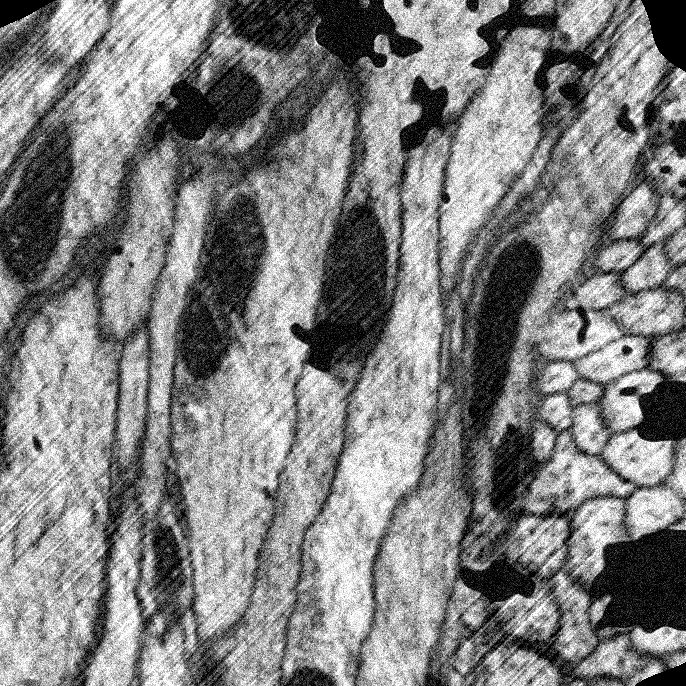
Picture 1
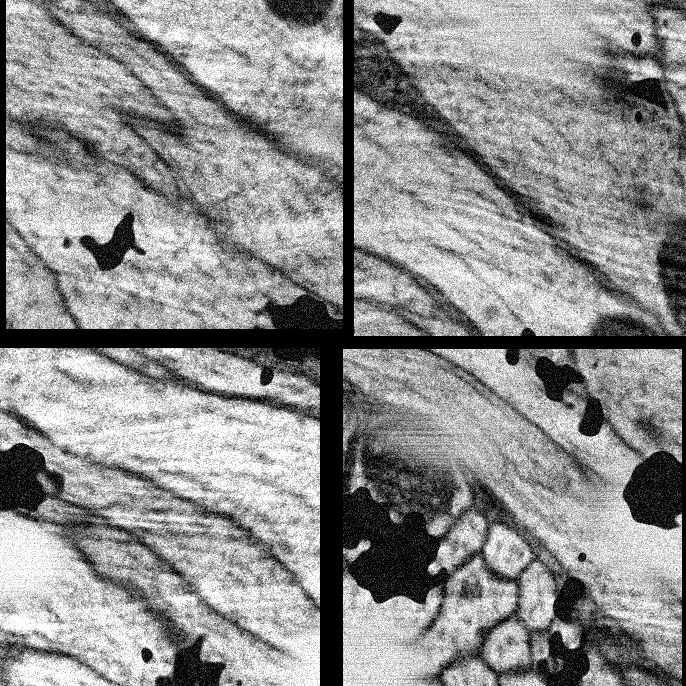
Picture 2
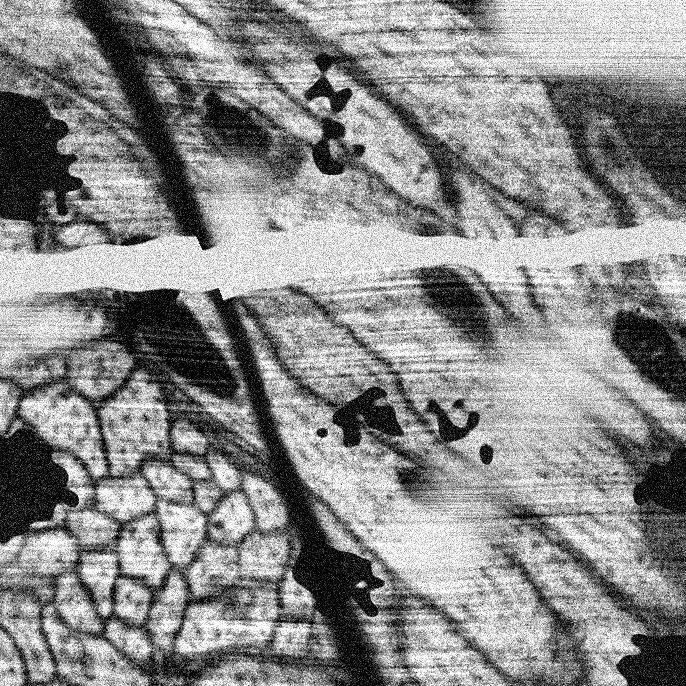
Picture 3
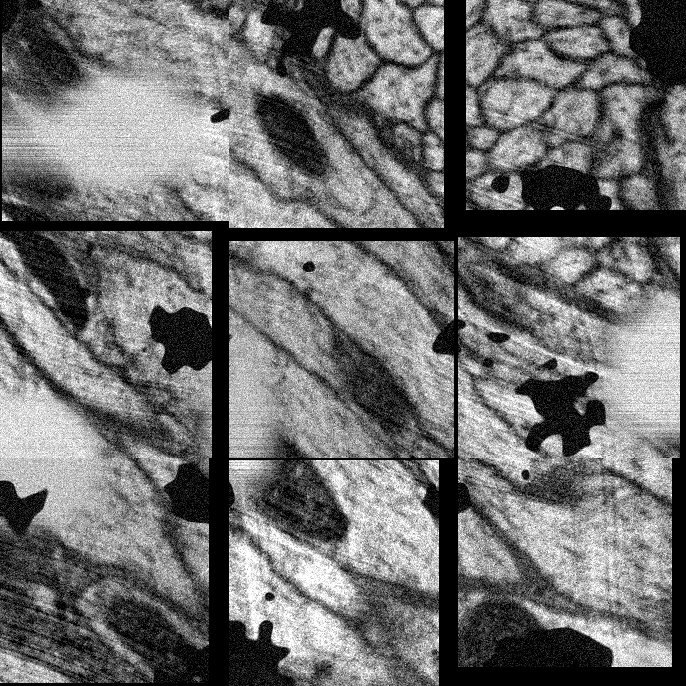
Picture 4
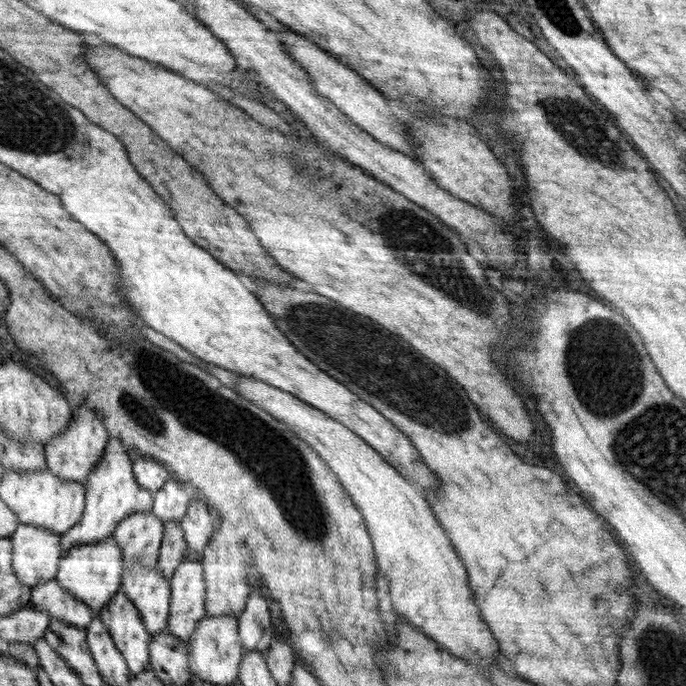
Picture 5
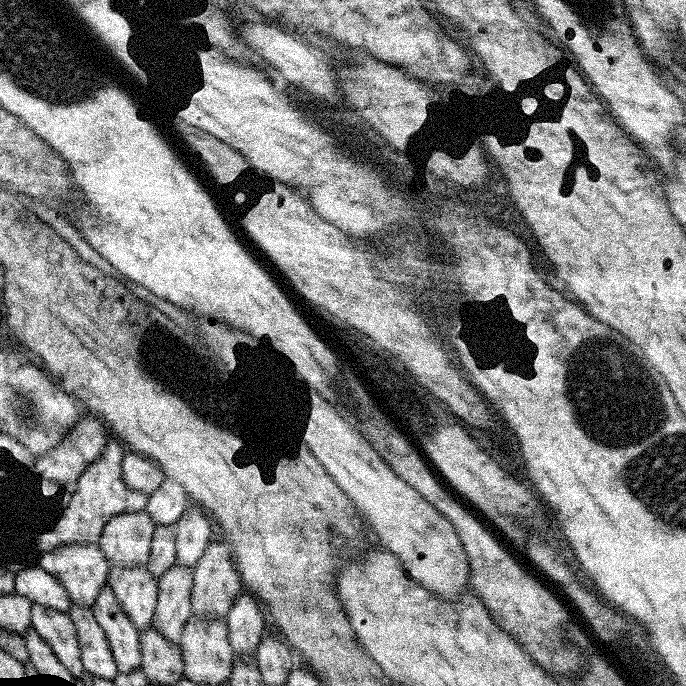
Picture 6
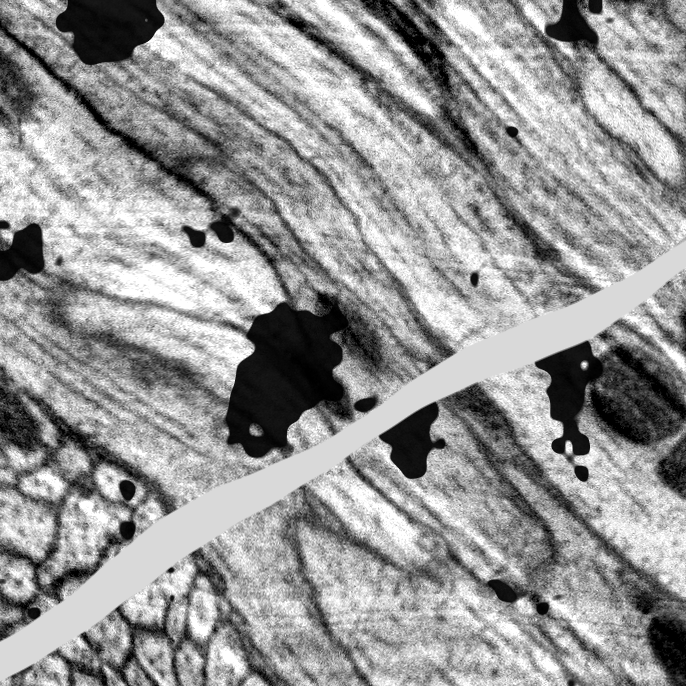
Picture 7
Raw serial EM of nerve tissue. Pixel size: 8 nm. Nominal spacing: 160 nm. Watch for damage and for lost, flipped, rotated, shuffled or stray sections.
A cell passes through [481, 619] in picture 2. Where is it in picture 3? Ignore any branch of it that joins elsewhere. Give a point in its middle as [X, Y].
[135, 420]

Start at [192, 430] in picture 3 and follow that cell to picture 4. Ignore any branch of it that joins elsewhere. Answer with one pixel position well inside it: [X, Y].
[410, 143]

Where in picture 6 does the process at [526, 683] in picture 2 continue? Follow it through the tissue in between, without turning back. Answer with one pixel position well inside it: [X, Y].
[136, 587]

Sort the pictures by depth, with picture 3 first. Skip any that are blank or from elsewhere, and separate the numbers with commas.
3, 4, 1, 5, 6, 7, 2

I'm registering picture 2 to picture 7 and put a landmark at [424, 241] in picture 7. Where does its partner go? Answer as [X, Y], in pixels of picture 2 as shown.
[419, 216]

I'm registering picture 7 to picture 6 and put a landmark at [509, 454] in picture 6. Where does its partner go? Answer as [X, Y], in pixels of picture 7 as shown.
[529, 447]

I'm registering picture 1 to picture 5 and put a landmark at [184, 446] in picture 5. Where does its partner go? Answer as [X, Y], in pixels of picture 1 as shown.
[520, 408]

